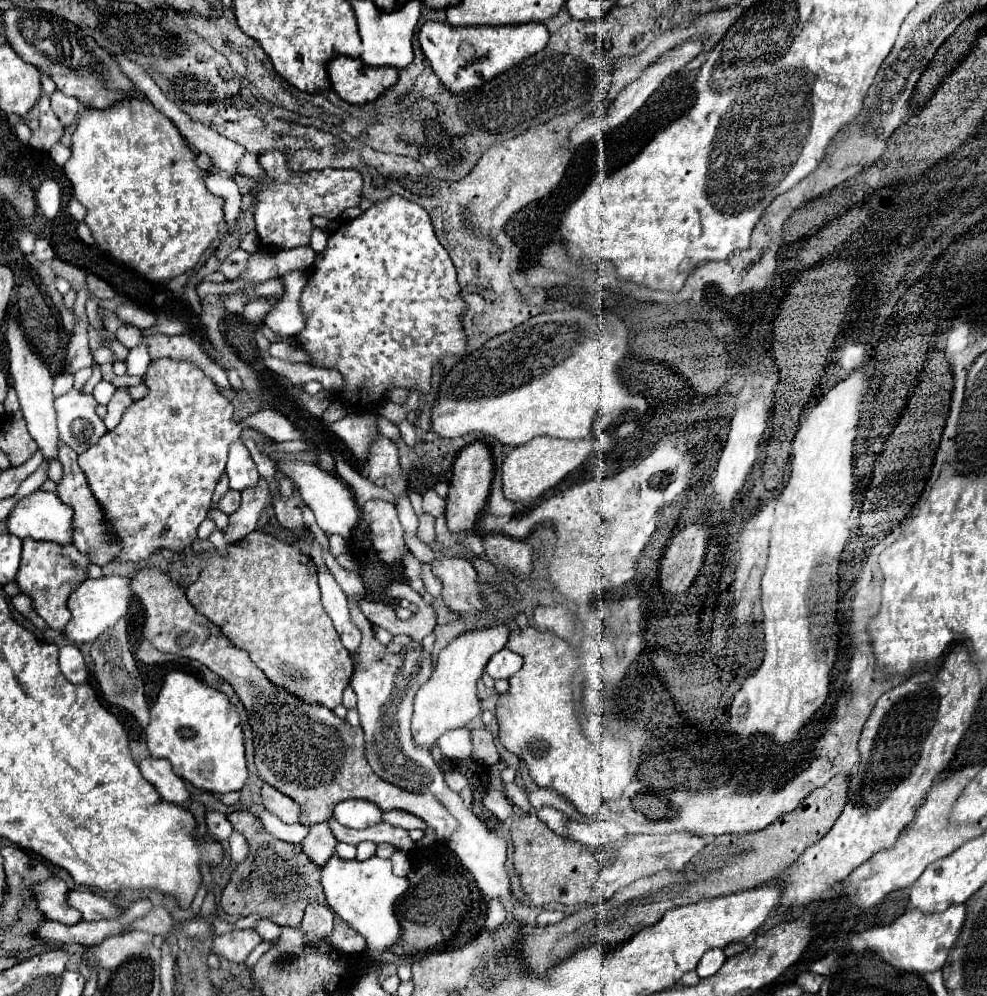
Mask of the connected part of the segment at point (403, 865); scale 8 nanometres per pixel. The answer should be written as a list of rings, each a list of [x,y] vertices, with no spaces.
[[[397,849],[391,857],[391,863],[393,863],[393,873],[399,875],[399,877],[405,877],[409,873],[409,859],[407,859],[407,853]]]

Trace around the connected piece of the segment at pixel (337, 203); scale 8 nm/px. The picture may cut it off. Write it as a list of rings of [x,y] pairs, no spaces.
[[[271,151],[259,157],[259,163],[265,169],[265,175],[271,183],[259,183],[255,187],[255,231],[261,237],[263,247],[283,247],[293,249],[309,245],[311,235],[311,217],[321,215],[327,219],[337,219],[347,207],[355,207],[361,201],[363,179],[353,169],[321,169],[297,175],[289,169],[287,155],[281,151]]]

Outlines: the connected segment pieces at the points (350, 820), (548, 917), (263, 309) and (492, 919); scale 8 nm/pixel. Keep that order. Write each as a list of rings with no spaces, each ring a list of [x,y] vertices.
[[[343,801],[335,805],[333,817],[351,829],[367,829],[381,821],[383,811],[371,801]]]
[[[541,911],[537,915],[537,925],[549,925],[549,923],[559,923],[565,915],[561,911]]]
[[[253,301],[253,303],[245,305],[245,309],[243,309],[243,313],[241,313],[241,319],[247,321],[247,323],[253,323],[253,325],[259,325],[259,323],[265,319],[267,311],[269,311],[267,303],[263,303],[263,301]]]
[[[490,899],[487,902],[487,917],[485,925],[490,925],[490,931],[495,931],[506,920],[506,912],[498,899]]]

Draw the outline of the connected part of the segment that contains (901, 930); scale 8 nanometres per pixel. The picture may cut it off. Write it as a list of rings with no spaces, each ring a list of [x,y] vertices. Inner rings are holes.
[[[965,903],[951,905],[947,911],[939,915],[919,915],[919,911],[909,911],[897,917],[893,923],[883,927],[867,929],[861,937],[869,945],[869,949],[877,951],[887,963],[901,971],[915,971],[915,973],[933,973],[943,967],[947,961],[949,949],[955,945],[961,927],[963,927],[963,911]]]

